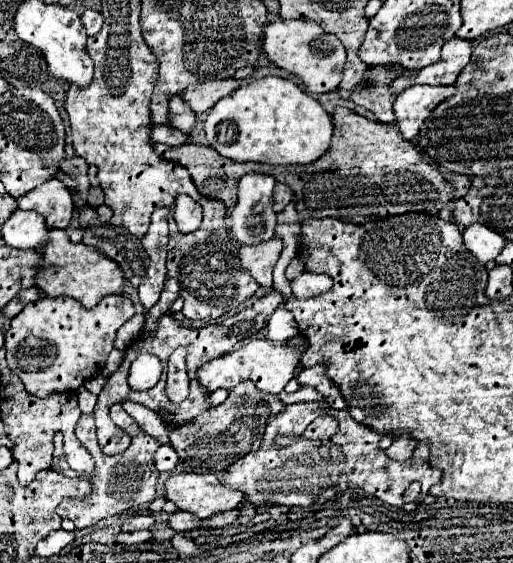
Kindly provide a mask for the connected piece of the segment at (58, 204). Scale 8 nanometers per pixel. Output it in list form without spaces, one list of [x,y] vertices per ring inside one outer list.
[[[59,178],[31,190],[31,194],[17,200],[17,206],[21,210],[35,210],[43,214],[49,228],[67,228],[75,208],[71,190]]]

